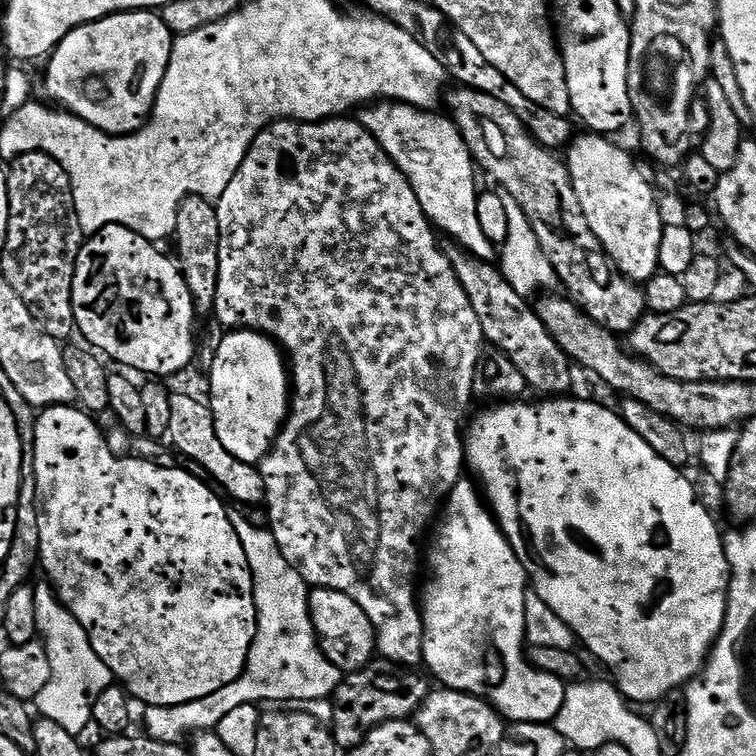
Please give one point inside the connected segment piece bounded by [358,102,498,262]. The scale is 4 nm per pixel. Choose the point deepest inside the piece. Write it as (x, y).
(430, 151)

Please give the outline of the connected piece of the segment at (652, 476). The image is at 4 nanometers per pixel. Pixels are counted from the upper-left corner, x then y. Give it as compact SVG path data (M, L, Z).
M544 398L540 400L541 404L500 402L495 405L497 408L488 408L477 416L475 413L464 436L464 458L470 472L472 468L471 475L478 481L492 515L518 554L522 566L528 571L534 591L544 599L546 606L550 606L550 610L554 610L554 614L558 614L558 618L562 618L562 622L566 622L566 626L570 626L570 630L574 630L577 641L581 645L585 644L612 671L611 679L625 700L636 706L651 705L671 692L683 689L688 681L700 674L716 647L716 639L724 629L724 619L728 613L730 569L722 528L716 525L707 506L696 497L696 488L683 476L685 473L666 462L666 458L654 454L644 439L620 417L619 411L612 409L611 412L592 400L568 399Z

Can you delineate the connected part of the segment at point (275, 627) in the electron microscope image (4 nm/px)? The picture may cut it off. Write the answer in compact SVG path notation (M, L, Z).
M240 524L238 531L240 541L246 550L248 565L252 571L254 582L254 602L256 603L256 640L248 655L248 665L244 667L244 673L230 686L222 686L214 694L206 698L198 698L194 702L186 702L182 706L173 708L149 708L145 710L145 718L142 723L143 731L151 740L166 742L167 744L180 744L183 736L191 737L193 734L211 732L219 726L222 718L230 714L230 710L243 704L263 705L263 700L300 700L294 704L295 711L310 714L310 718L318 718L320 723L328 726L335 718L335 707L329 699L339 686L342 673L333 660L329 660L324 653L319 640L316 639L316 625L310 599L310 585L304 581L302 574L282 554L278 542L272 536L267 527L255 528L252 524Z

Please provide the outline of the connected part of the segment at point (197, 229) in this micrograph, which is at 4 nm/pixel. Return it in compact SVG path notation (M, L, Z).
M187 196L178 210L174 242L176 242L175 255L178 257L180 273L183 274L186 286L196 302L197 313L211 313L216 307L218 294L218 250L220 249L220 227L215 203L200 196Z

